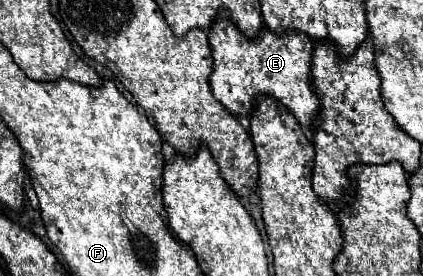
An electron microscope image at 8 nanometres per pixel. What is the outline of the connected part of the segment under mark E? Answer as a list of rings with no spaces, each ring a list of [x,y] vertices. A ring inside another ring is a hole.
[[[218,16],[208,32],[208,42],[212,48],[214,58],[214,72],[210,76],[210,88],[212,94],[232,116],[246,116],[250,118],[250,112],[256,106],[256,100],[260,96],[272,96],[280,104],[284,104],[294,118],[298,118],[298,124],[312,130],[316,126],[316,114],[320,114],[320,100],[316,98],[316,92],[312,88],[312,50],[314,42],[304,32],[286,32],[284,36],[276,36],[270,30],[262,28],[260,36],[254,40],[244,38],[240,30],[234,26],[234,22],[228,16]]]

